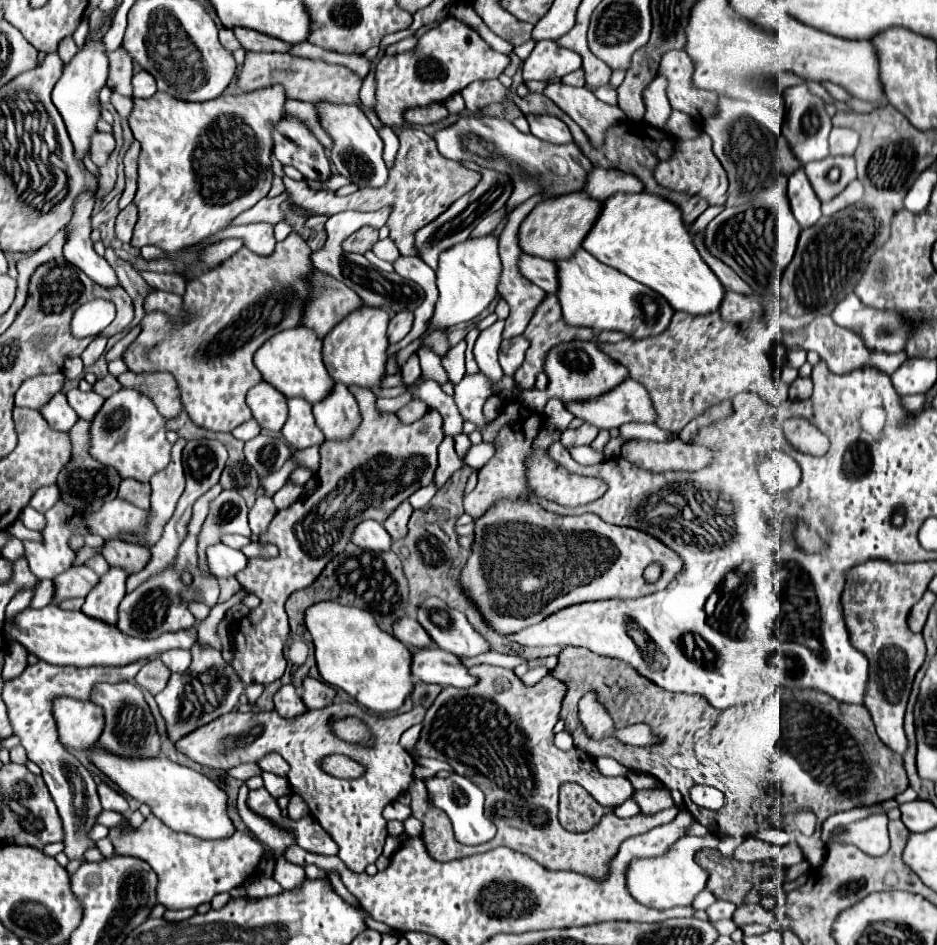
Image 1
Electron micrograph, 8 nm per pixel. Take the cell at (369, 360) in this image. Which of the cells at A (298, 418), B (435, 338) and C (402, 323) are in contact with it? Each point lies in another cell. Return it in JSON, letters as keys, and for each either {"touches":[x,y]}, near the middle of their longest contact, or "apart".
{"A":"apart","B":"apart","C":{"touches":[386,331]}}

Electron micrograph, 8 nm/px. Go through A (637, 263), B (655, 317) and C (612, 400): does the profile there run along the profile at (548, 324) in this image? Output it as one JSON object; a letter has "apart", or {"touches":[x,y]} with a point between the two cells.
{"A":"apart","B":{"touches":[569,323]},"C":"apart"}

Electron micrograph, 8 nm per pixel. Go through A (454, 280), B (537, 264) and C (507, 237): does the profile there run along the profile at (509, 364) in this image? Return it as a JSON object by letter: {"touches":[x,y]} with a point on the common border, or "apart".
{"A":"apart","B":"apart","C":{"touches":[512,337]}}

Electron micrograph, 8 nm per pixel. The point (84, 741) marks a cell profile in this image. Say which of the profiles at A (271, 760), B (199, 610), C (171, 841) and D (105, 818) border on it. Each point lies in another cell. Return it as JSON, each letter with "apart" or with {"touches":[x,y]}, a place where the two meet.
{"A":"apart","B":"apart","C":"apart","D":"apart"}

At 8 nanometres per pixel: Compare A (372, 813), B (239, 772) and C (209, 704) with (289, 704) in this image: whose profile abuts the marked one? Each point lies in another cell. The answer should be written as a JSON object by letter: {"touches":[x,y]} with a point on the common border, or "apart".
{"A":{"touches":[289,717]},"B":"apart","C":"apart"}

